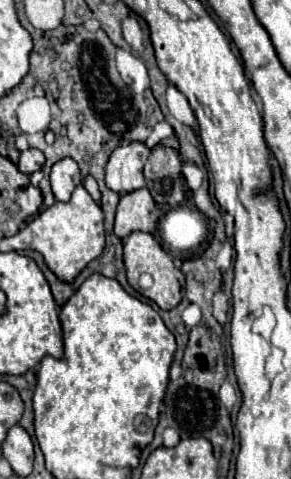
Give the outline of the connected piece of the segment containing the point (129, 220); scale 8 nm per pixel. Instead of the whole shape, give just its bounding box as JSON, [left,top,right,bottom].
[114,188,160,240]

